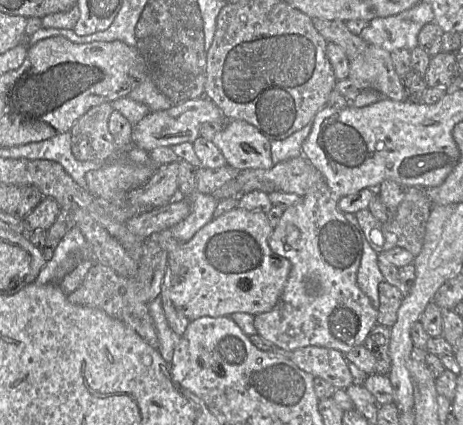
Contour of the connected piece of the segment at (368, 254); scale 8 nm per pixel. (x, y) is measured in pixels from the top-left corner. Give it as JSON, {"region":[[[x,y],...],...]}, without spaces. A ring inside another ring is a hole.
{"region":[[[344,213],[348,221],[357,227],[362,234],[363,253],[361,263],[357,272],[357,284],[364,294],[371,300],[375,308],[379,307],[378,285],[384,281],[384,277],[378,266],[378,253],[370,246],[367,241],[358,220],[354,213]]]}

